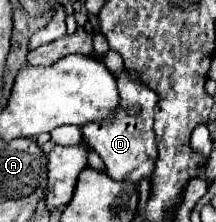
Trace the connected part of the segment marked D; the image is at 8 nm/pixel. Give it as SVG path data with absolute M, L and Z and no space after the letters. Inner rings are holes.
M121 71L117 75L119 81L119 95L121 95L121 109L113 123L87 123L83 131L83 141L99 153L107 167L107 175L115 181L127 181L135 187L143 179L151 179L157 161L157 145L153 137L153 115L155 105L159 103L159 95L149 89L145 83L135 83L127 79L127 73ZM137 161L137 165L135 165Z

